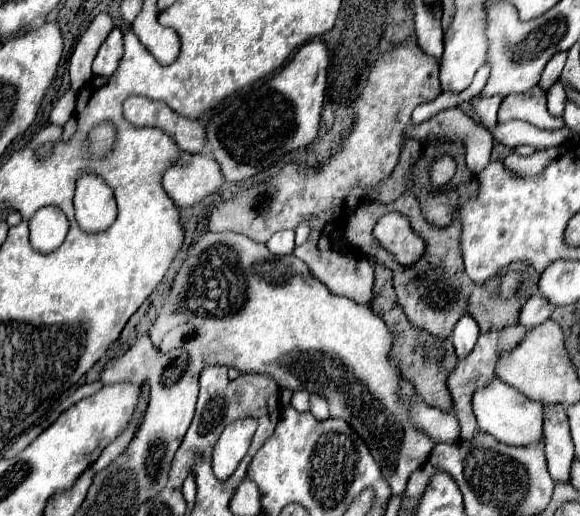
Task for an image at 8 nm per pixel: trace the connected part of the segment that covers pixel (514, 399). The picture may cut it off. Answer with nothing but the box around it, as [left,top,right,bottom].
[473,377,543,445]

